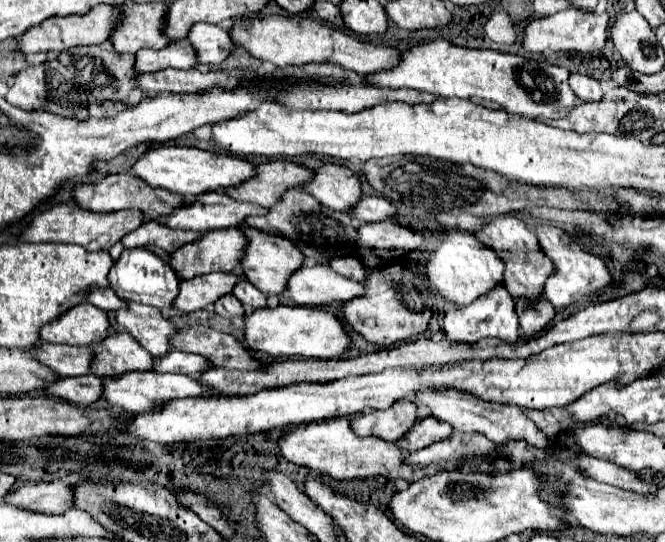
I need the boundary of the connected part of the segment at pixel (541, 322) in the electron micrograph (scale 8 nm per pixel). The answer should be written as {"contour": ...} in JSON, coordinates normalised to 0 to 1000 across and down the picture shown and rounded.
{"contour":[[[818,548],[797,555],[797,559],[794,559],[794,552],[779,552],[776,577],[782,585],[782,603],[785,603],[788,618],[800,622],[803,614],[815,611],[830,592],[830,585],[836,581],[836,570]]]}

